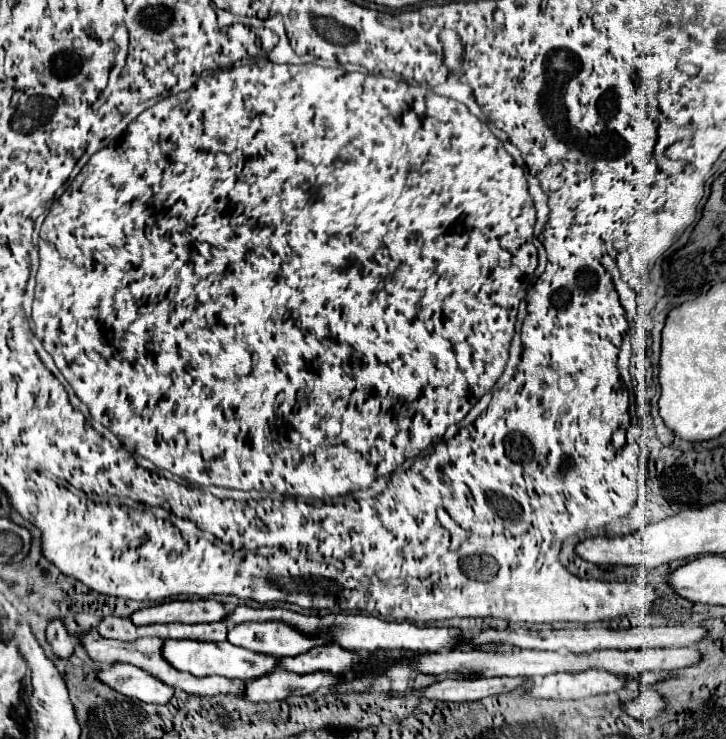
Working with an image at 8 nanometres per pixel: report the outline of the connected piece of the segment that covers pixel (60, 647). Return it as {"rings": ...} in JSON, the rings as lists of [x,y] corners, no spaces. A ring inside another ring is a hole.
{"rings":[[[52,619],[48,623],[46,639],[48,639],[48,643],[52,645],[52,649],[54,649],[54,653],[58,657],[68,659],[74,653],[74,639],[72,639],[72,635],[66,629],[66,625],[64,625],[62,619]]]}

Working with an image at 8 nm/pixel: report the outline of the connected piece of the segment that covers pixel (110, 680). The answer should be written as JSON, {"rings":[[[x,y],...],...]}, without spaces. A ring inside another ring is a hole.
{"rings":[[[114,663],[108,669],[100,671],[100,681],[108,683],[114,691],[140,699],[144,703],[168,703],[174,695],[174,689],[162,683],[158,677],[126,663]]]}

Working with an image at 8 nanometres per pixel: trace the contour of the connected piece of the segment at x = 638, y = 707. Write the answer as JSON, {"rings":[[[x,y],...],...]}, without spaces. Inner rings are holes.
{"rings":[[[642,689],[638,699],[624,703],[624,711],[636,719],[654,719],[662,713],[662,709],[664,709],[664,701],[652,689]]]}

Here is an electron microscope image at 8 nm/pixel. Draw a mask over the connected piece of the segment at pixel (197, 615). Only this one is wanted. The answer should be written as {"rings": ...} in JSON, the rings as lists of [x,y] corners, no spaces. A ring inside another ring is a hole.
{"rings":[[[214,599],[172,601],[136,611],[130,619],[136,625],[150,623],[216,623],[228,617],[228,609]]]}

